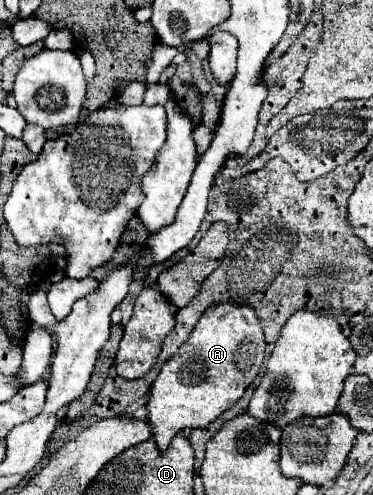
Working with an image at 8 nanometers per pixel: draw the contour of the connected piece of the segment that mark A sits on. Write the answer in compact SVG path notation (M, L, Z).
M209 307L193 327L181 349L165 361L151 385L147 399L147 421L151 439L161 451L185 429L203 429L225 413L253 383L265 355L265 337L259 319L249 307Z

